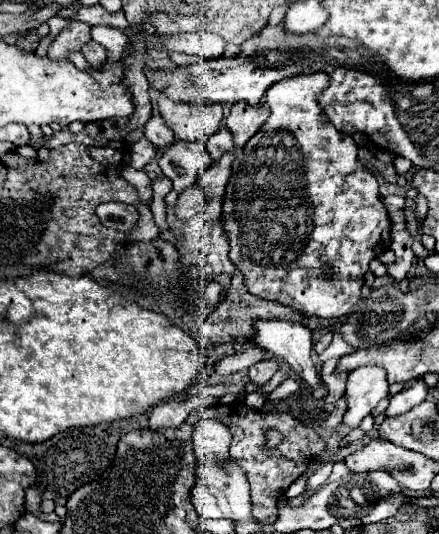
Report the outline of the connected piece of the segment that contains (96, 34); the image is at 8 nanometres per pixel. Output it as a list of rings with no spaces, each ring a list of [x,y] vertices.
[[[102,24],[102,26],[92,26],[90,34],[92,34],[94,42],[102,44],[108,50],[108,60],[104,65],[104,69],[109,69],[115,62],[118,62],[122,58],[124,50],[128,46],[128,36],[122,30],[114,28],[114,26]]]

